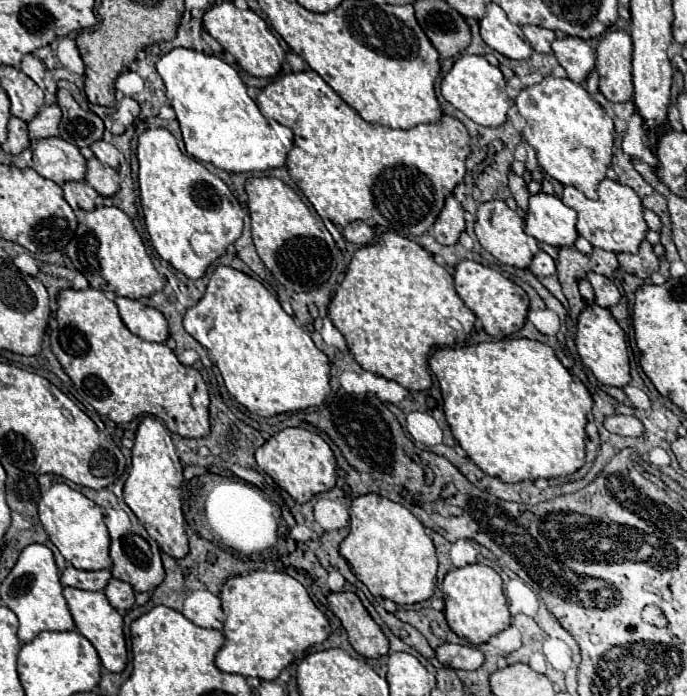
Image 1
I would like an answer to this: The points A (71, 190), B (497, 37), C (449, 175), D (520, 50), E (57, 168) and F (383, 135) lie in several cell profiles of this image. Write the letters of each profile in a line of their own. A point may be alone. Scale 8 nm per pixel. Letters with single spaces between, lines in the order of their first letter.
A
B D
C F
E

